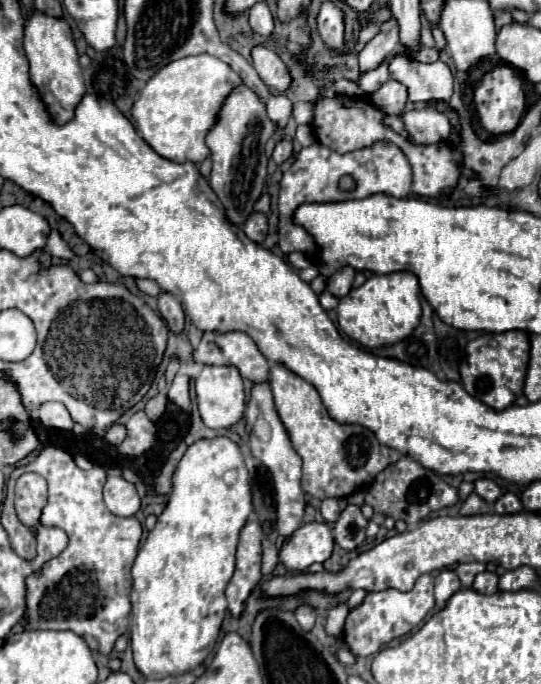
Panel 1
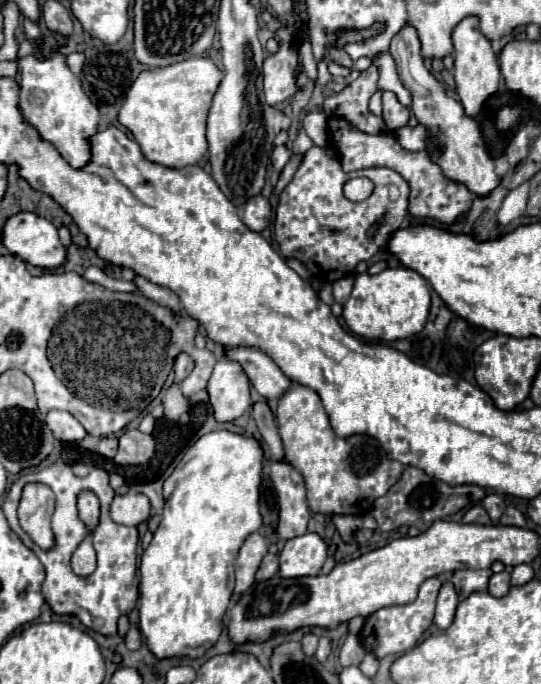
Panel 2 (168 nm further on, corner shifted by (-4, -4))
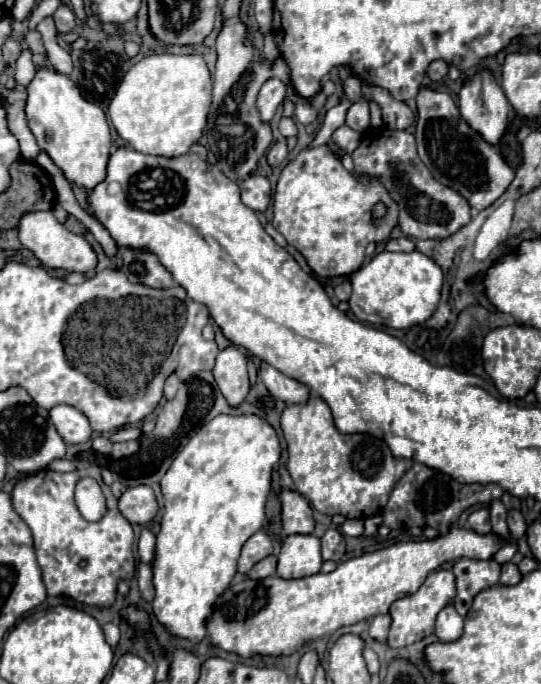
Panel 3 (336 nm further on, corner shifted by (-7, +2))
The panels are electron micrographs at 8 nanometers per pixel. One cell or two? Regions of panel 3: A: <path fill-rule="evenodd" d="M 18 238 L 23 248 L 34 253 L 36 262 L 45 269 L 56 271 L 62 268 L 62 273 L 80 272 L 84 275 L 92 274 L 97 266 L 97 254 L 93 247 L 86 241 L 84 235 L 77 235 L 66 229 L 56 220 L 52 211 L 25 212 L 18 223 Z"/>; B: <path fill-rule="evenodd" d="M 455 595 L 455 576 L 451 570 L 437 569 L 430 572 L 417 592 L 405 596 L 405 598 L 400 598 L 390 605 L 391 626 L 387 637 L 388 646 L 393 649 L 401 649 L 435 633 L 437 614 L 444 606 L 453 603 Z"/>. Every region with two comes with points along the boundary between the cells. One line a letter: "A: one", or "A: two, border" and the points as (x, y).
A: one
B: one

